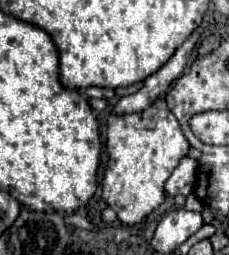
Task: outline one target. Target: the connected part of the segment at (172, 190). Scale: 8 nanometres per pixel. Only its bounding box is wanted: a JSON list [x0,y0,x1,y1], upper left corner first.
[165,156,197,196]

